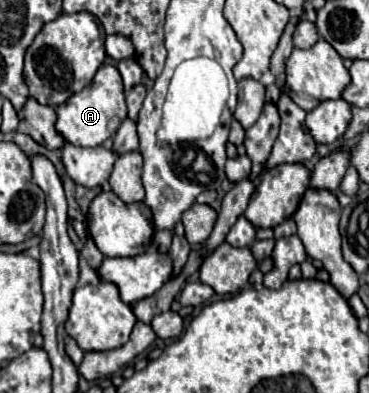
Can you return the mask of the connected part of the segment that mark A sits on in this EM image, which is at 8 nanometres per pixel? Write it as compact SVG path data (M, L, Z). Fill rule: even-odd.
M101 65L89 87L85 87L81 93L73 95L61 107L57 107L55 127L69 143L77 147L97 147L105 139L115 135L115 131L119 129L125 117L127 111L125 111L125 93L123 93L121 75L117 67Z

